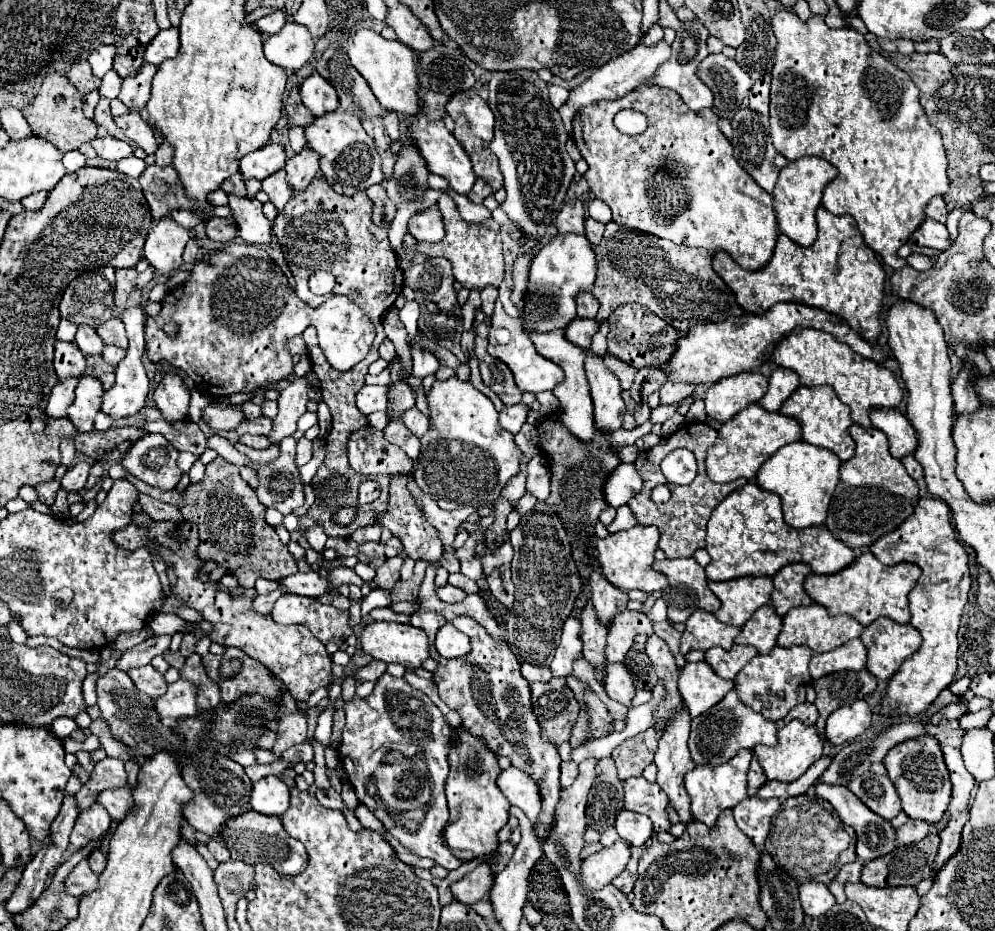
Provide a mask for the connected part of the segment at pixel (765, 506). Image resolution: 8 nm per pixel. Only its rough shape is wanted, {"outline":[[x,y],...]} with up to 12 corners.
{"outline":[[747,482],[707,524],[709,580],[855,560],[825,526],[793,530]]}

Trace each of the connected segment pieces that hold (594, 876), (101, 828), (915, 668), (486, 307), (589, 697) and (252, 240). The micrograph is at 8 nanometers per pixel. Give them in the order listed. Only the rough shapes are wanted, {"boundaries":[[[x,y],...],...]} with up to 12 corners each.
{"boundaries":[[[629,844],[613,846],[583,860],[587,890],[609,884],[629,862]],[[101,804],[77,816],[71,844],[83,848],[99,840],[111,824]],[[921,498],[869,546],[913,562],[921,648],[889,680],[883,714],[921,714],[957,672],[971,588],[951,510]],[[485,286],[481,292],[483,300],[481,310],[487,316],[493,312],[493,304],[497,300],[495,286]],[[585,692],[591,738],[613,730],[613,716],[595,692]],[[229,196],[247,244],[271,244],[271,220],[259,200]]]}

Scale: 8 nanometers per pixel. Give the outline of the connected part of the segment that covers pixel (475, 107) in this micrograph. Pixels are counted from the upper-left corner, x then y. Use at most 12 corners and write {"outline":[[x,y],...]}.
{"outline":[[471,88],[451,96],[453,136],[493,192],[503,186],[489,150],[495,118]]}

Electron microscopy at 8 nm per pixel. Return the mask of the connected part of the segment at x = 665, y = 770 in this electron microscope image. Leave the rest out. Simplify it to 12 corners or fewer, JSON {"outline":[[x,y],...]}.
{"outline":[[687,706],[669,714],[655,752],[657,784],[691,822],[683,776],[697,764],[687,748]]}

